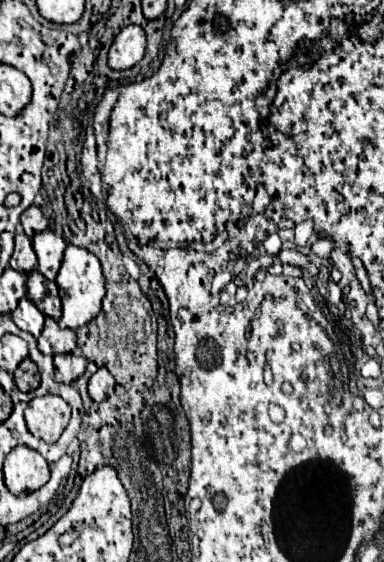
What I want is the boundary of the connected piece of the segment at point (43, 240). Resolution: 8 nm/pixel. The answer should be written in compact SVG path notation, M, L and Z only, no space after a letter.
M46 230L32 238L32 246L38 256L38 272L44 274L48 280L54 280L58 276L62 256L66 250L64 238L56 236L52 230Z

